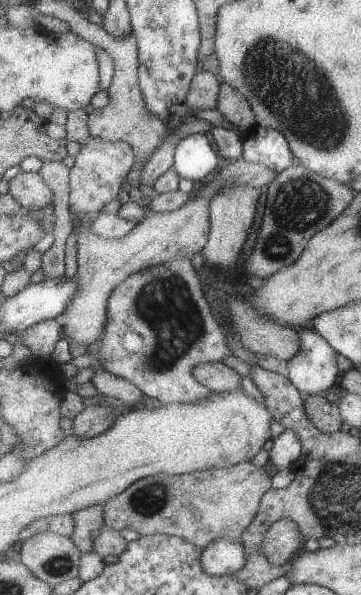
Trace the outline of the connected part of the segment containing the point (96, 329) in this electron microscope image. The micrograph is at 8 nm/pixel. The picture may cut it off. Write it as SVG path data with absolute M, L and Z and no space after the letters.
M244 157L232 161L221 170L214 181L206 181L196 198L186 202L184 207L173 212L153 212L124 239L113 240L99 236L91 230L93 223L82 221L87 212L73 211L74 225L70 228L77 231L79 269L76 275L81 288L64 313L64 329L71 343L87 345L89 350L89 345L98 341L109 320L110 298L124 280L149 267L156 267L176 258L193 260L198 252L207 247L212 229L211 201L225 186L246 184L253 188L266 187L274 183L279 173L273 167L248 162Z

